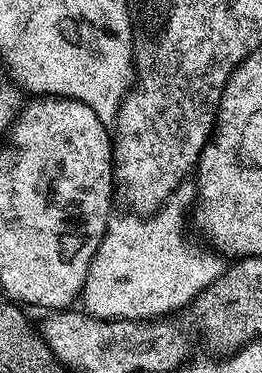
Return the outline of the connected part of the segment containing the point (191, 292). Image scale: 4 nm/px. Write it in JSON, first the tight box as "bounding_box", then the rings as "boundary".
{"bounding_box":[80,210,224,320],"boundary":[[[159,210],[145,218],[137,214],[115,215],[106,225],[106,233],[88,266],[87,278],[80,295],[81,307],[90,315],[100,320],[147,320],[163,317],[196,299],[203,283],[202,272],[210,272],[211,277],[216,277],[224,270],[224,260],[219,253],[213,250],[201,252],[182,237],[181,214],[166,211]]]}

